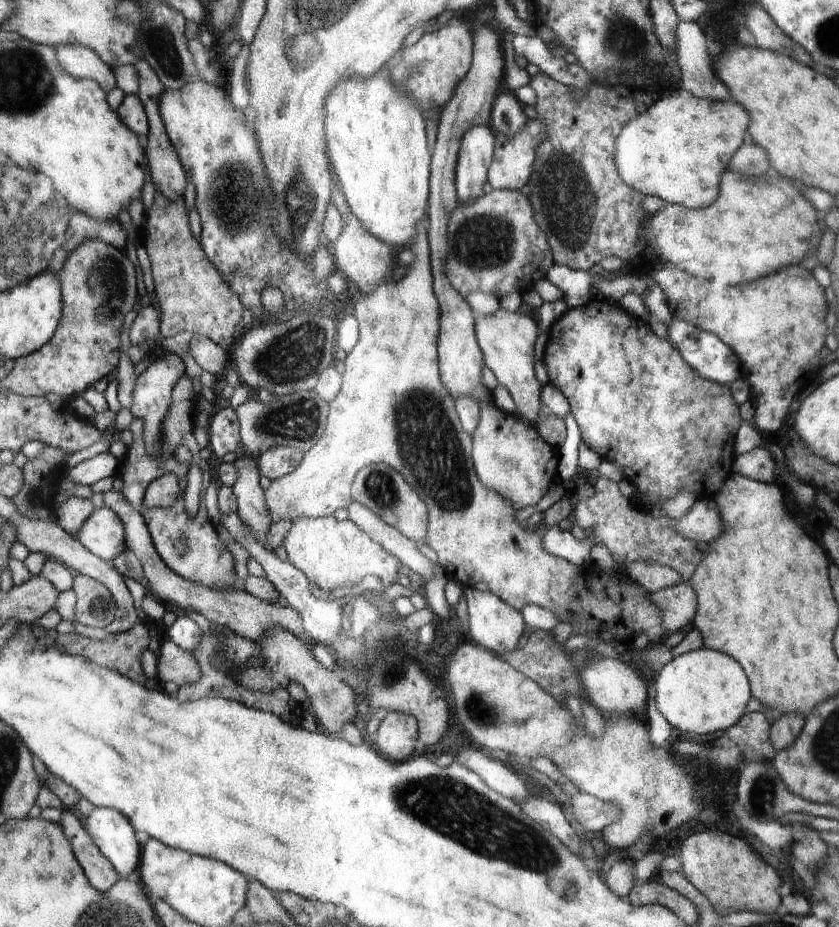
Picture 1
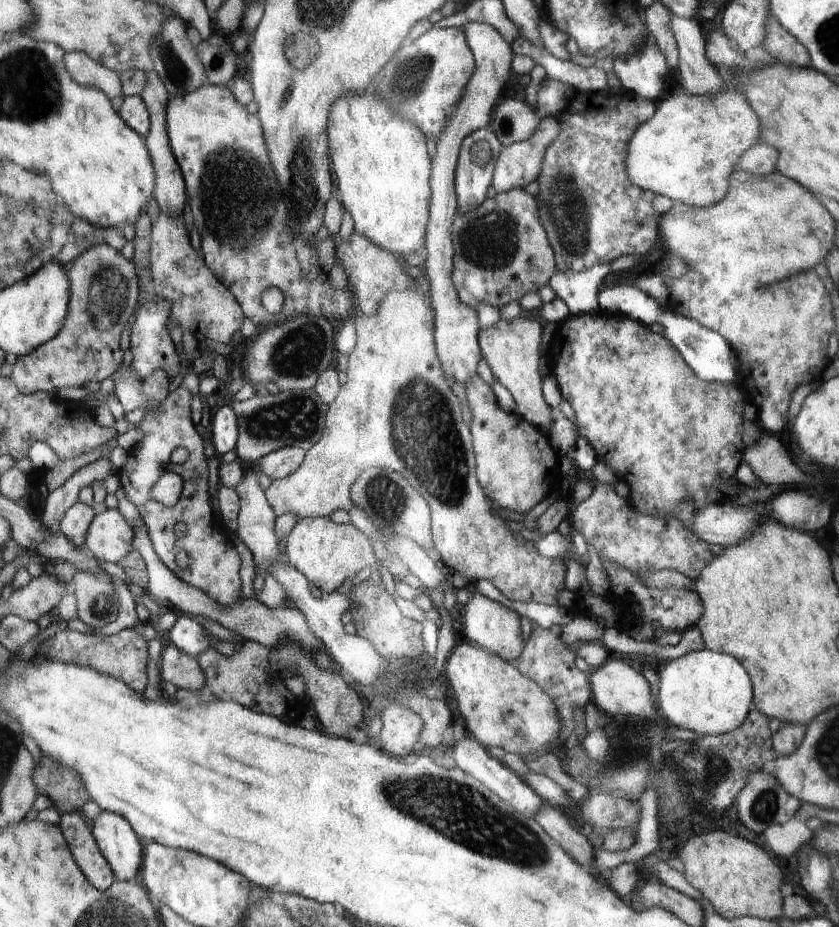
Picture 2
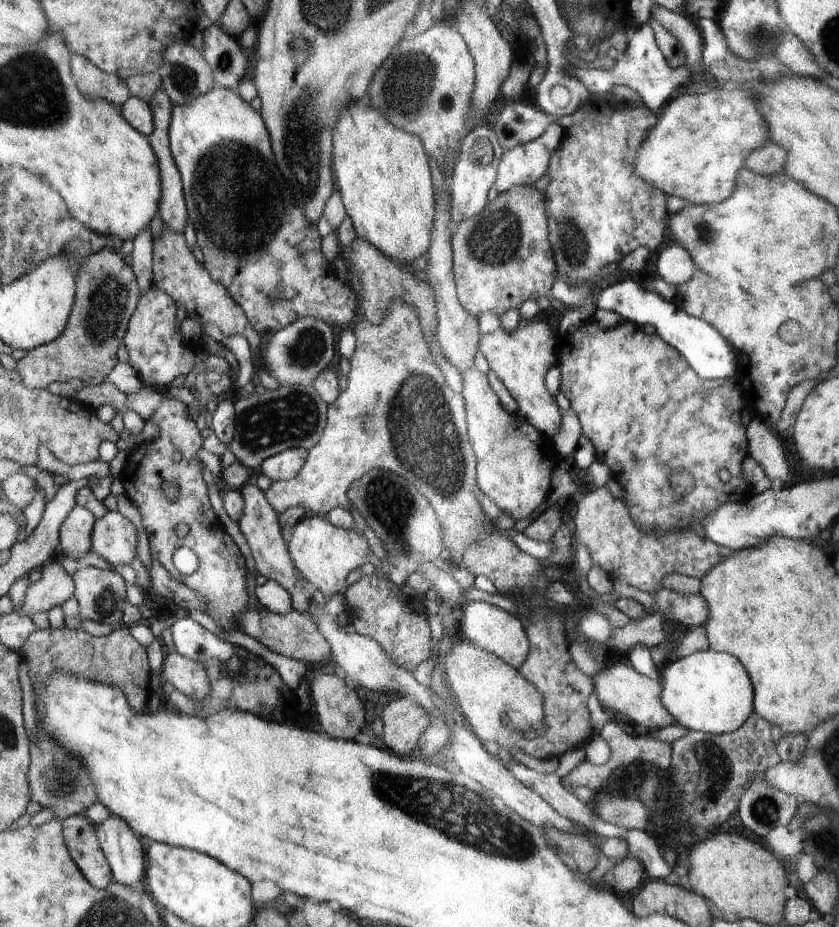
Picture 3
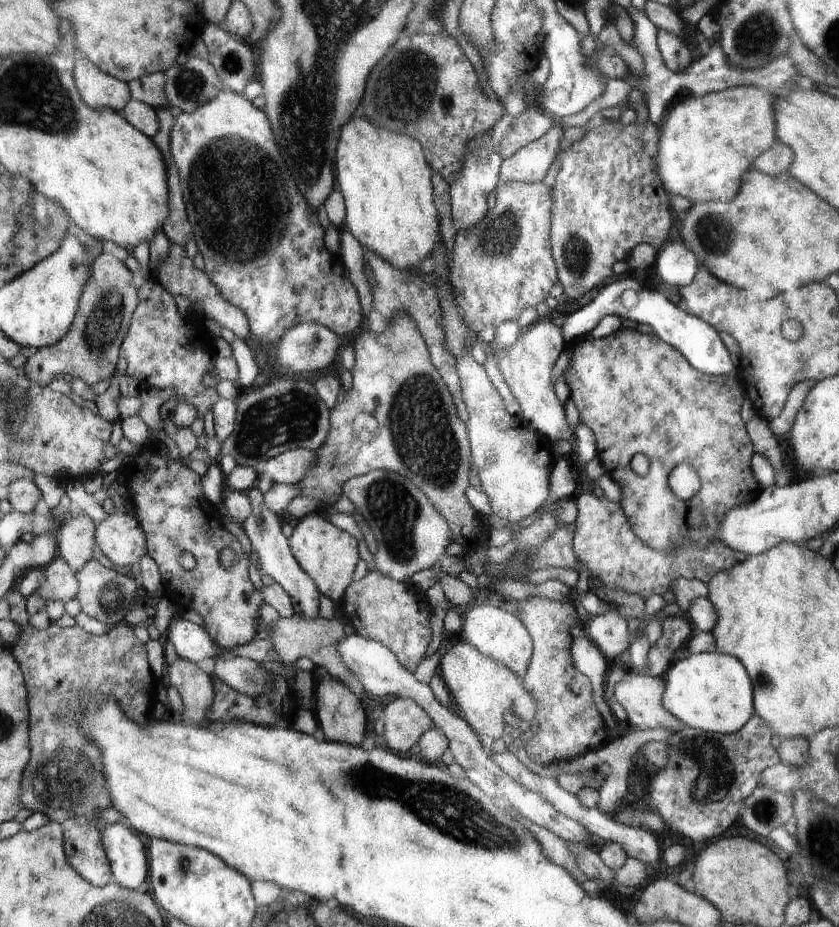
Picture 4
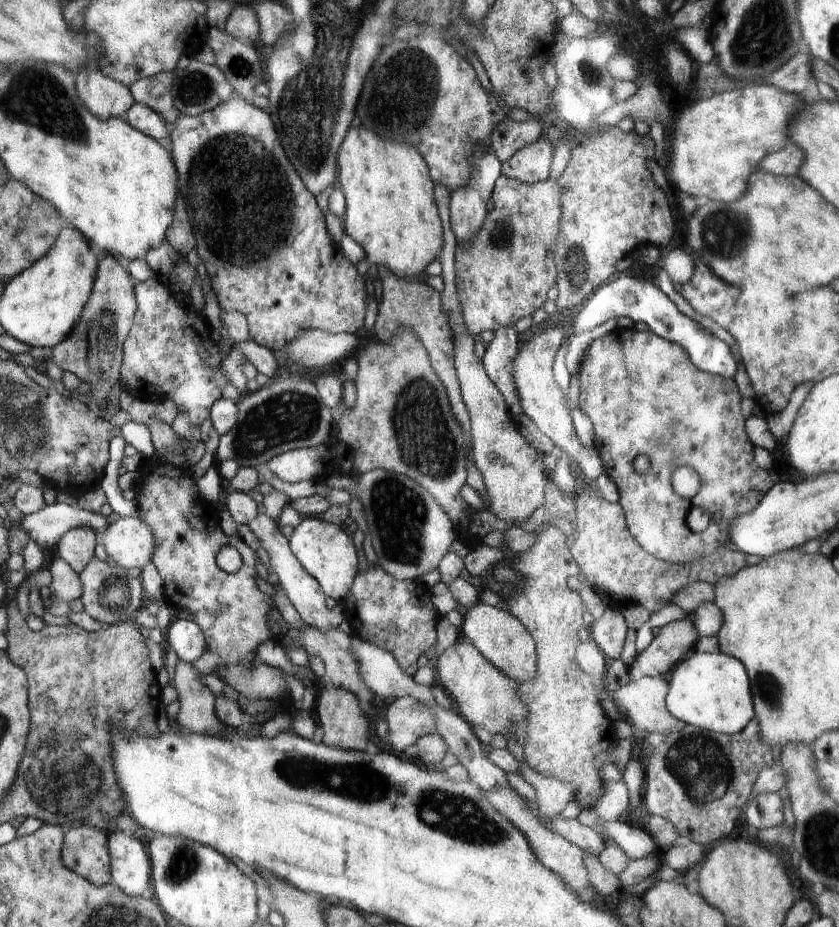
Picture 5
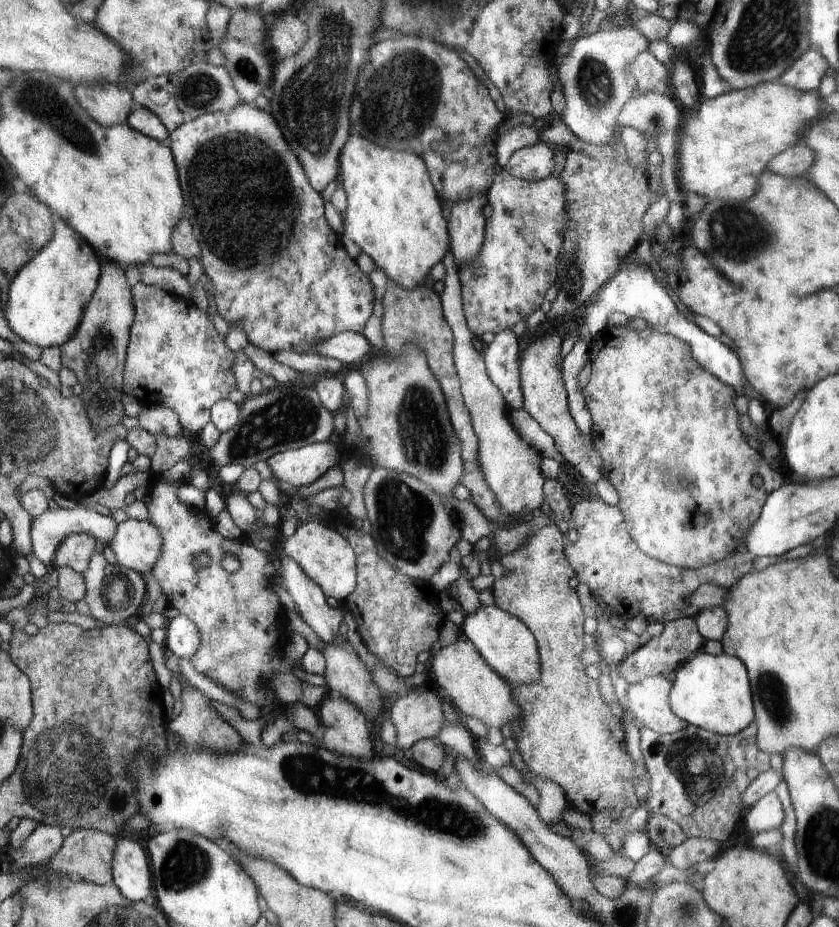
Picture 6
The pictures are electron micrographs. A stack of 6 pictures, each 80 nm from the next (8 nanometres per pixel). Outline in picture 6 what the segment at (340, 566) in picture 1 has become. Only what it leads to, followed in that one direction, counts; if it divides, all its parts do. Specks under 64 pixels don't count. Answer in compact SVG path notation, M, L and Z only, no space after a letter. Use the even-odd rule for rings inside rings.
M314 519L299 523L290 538L279 537L279 539L283 552L303 568L306 576L320 587L326 598L332 596L342 604L345 603L347 596L356 588L357 583L357 558L345 536L332 526Z

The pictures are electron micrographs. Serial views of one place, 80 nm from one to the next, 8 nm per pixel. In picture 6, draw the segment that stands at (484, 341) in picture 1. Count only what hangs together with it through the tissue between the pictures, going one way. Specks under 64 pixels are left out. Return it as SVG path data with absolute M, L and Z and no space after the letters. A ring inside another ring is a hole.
M556 335L536 338L535 342L521 355L519 373L523 392L523 408L538 422L544 432L552 436L555 448L570 462L573 468L587 482L596 483L603 477L603 460L590 442L591 435L584 436L577 427L569 411L567 390L565 389L561 362L559 361L561 339Z

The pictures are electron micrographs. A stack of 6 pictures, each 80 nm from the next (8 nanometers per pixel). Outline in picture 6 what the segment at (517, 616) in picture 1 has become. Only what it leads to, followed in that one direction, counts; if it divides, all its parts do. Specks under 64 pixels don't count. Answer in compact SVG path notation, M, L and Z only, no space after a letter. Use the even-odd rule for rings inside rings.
M481 605L478 610L469 615L466 614L464 622L460 626L464 636L476 647L476 650L482 655L486 664L492 670L495 670L510 686L514 686L517 689L521 686L537 683L540 680L539 645L530 629L517 616L511 615L496 605Z

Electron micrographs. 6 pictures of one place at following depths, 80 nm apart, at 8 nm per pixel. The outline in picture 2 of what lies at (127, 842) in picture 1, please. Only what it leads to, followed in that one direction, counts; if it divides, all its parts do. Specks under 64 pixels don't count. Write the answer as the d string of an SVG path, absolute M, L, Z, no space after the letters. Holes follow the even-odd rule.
M103 811L89 824L115 880L134 882L142 866L142 848L129 821L123 816Z

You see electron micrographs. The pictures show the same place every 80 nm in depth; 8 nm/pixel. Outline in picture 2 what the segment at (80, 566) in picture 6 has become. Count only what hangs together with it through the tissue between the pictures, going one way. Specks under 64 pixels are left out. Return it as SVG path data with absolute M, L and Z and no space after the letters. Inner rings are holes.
M76 501L65 513L60 521L58 530L74 546L85 549L87 533L94 520L92 506Z

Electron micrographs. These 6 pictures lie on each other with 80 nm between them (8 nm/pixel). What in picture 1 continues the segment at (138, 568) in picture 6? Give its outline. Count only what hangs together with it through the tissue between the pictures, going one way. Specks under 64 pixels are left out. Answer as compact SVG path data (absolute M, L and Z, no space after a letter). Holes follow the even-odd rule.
M101 507L86 519L77 539L109 564L128 548L125 523L108 507Z

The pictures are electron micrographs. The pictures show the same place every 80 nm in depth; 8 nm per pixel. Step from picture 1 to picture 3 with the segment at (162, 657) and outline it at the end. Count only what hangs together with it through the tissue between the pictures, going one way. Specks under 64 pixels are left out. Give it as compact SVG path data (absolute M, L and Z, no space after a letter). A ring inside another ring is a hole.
M178 651L168 652L162 668L162 681L168 680L176 692L202 701L212 690L208 670L202 662L182 656Z

